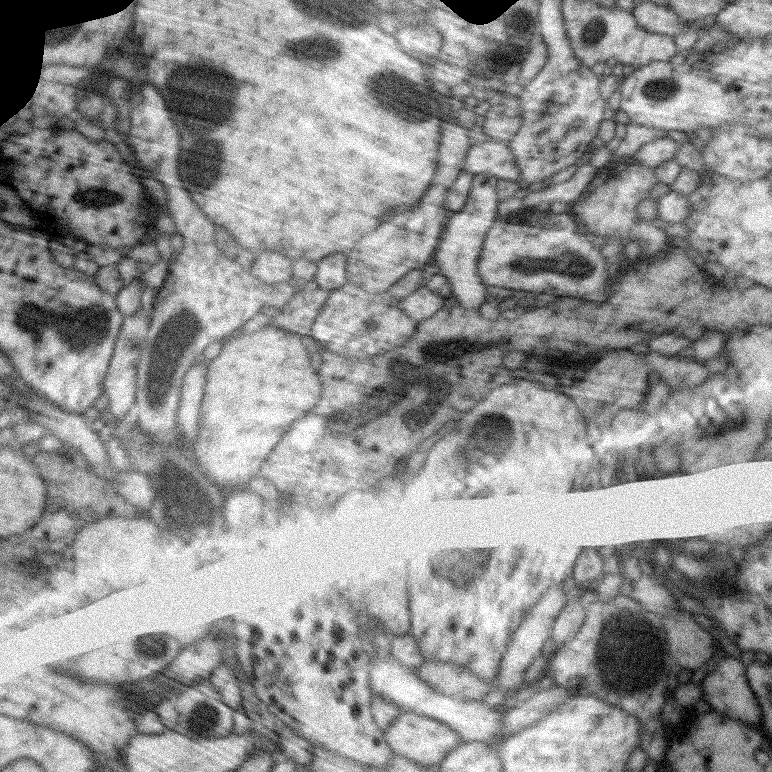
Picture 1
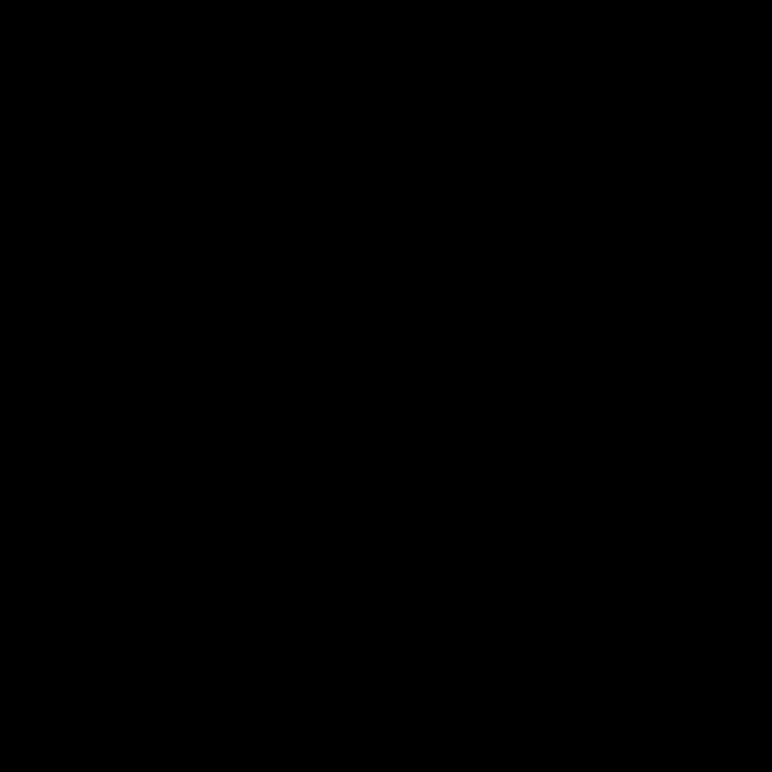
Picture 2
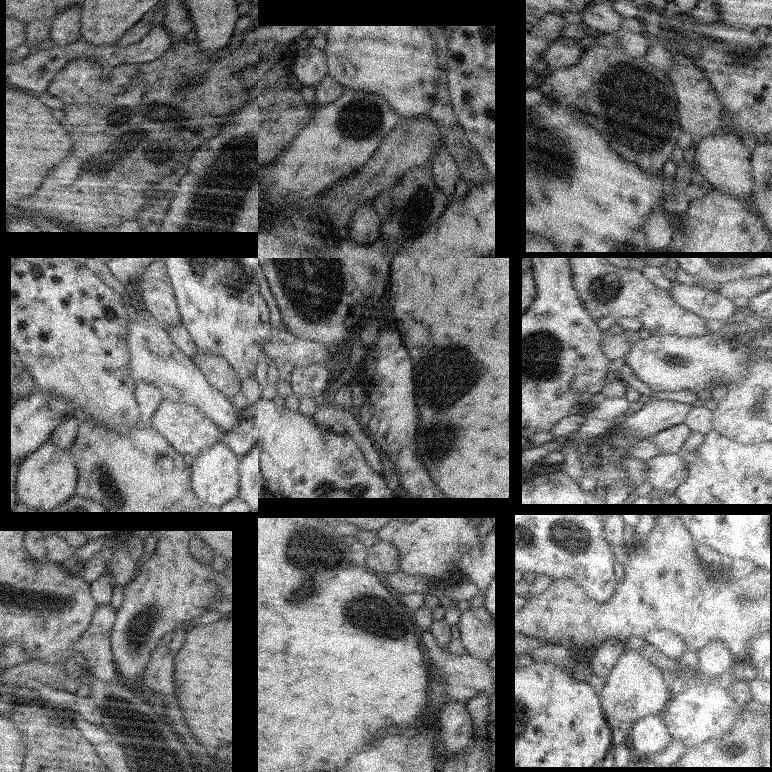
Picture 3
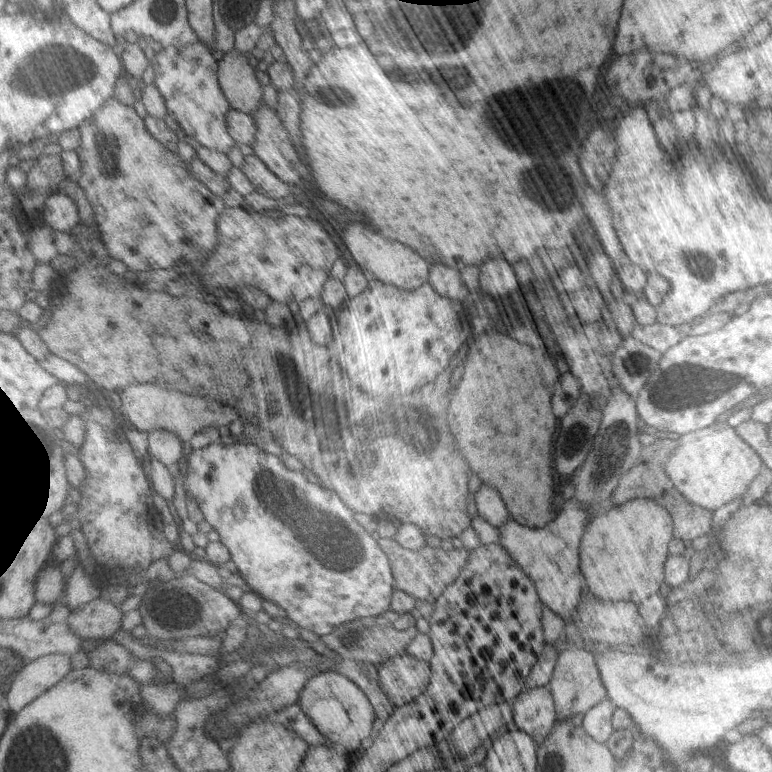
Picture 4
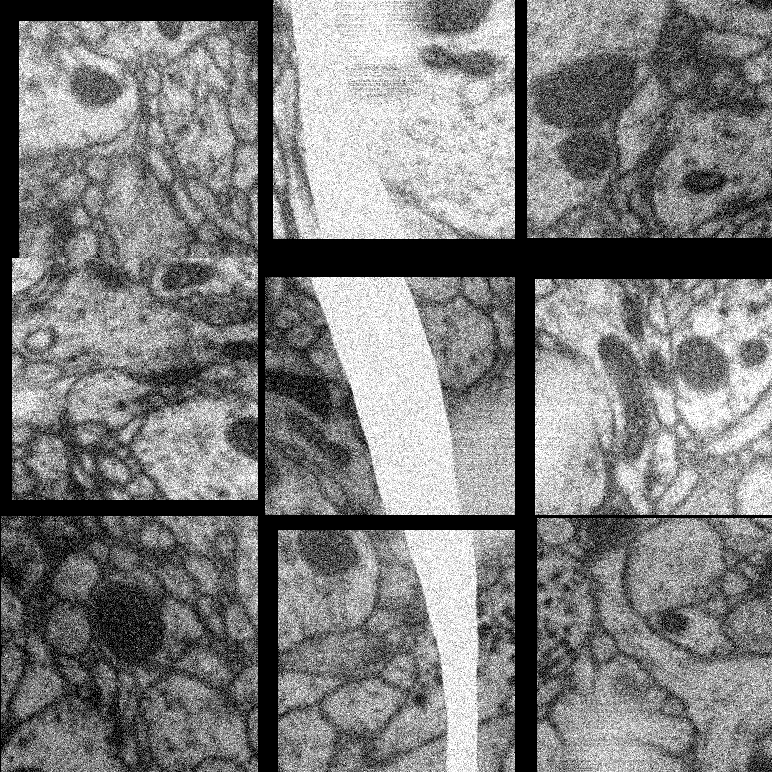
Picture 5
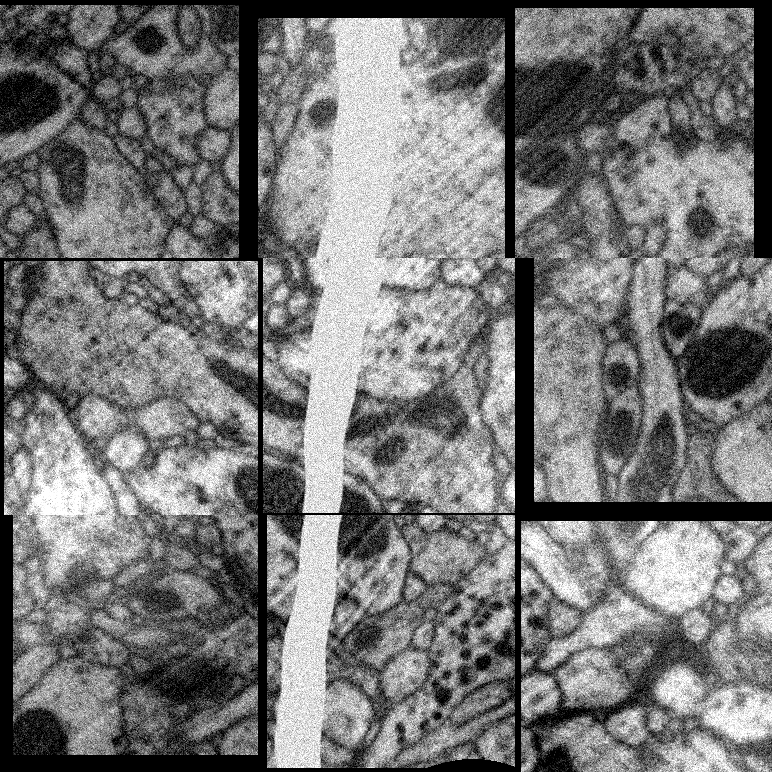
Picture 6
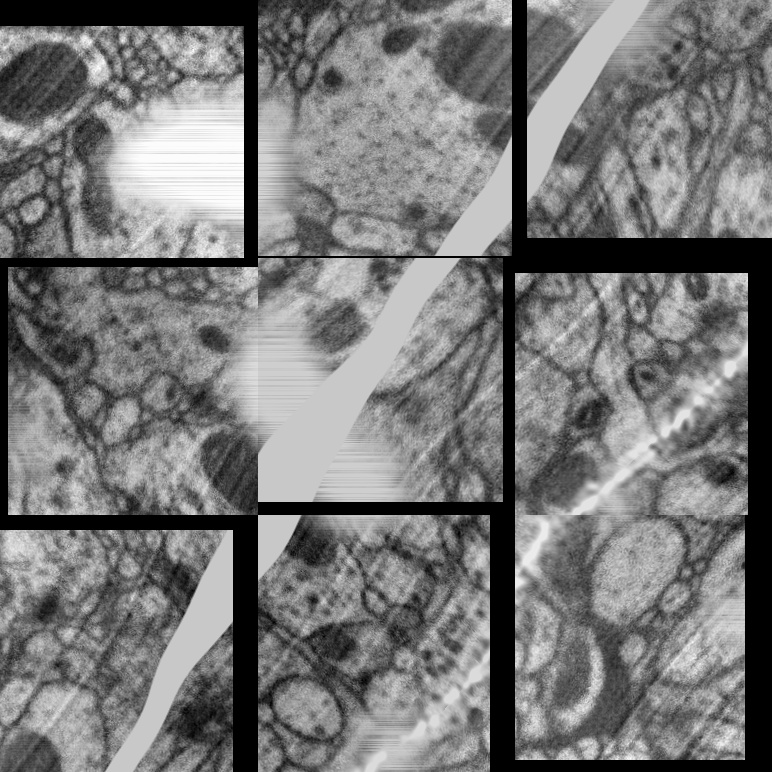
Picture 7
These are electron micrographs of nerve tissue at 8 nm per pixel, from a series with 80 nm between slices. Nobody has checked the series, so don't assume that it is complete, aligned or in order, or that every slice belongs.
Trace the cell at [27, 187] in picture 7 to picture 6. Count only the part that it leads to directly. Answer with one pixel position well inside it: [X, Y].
[10, 194]

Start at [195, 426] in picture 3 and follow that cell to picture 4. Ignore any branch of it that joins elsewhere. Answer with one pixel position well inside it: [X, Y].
[402, 679]

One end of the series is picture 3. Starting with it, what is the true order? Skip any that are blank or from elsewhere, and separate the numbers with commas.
3, 1, 5, 4, 6, 7

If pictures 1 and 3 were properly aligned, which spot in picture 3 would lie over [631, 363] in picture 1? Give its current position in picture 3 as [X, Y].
[647, 666]

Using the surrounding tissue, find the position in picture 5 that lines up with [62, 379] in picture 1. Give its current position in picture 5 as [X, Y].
[721, 402]

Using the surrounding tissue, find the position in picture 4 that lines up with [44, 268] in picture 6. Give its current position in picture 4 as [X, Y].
[66, 266]

